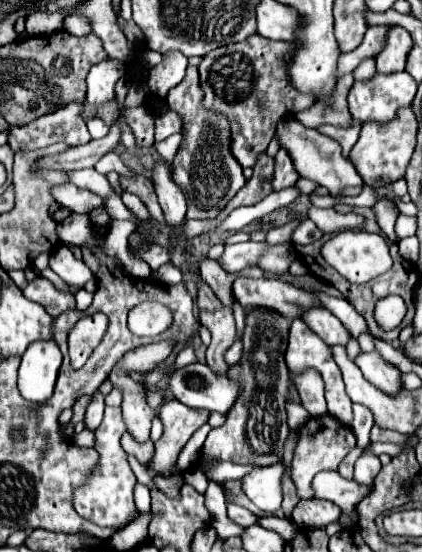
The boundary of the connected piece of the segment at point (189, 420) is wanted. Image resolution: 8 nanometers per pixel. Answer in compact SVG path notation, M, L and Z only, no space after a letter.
M173 399L161 405L159 419L163 423L163 435L159 441L155 441L155 455L151 457L147 467L157 475L171 475L181 449L185 447L189 437L207 423L209 413L195 411Z

